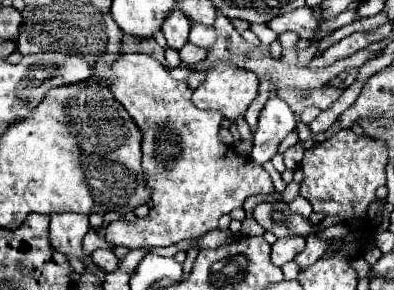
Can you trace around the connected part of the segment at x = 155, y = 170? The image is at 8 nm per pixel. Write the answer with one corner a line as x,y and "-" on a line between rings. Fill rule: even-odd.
124,53
118,55
118,59
112,63
110,73
114,75
114,83
110,83
108,89
112,91
114,99
124,105
138,129
142,129
142,169
146,173
146,189
150,189
152,193
152,207
144,219
138,217
134,221
112,221
106,227
108,243
126,249
156,249
174,245
182,239
198,239
208,231
214,231
218,227
218,219
230,213
232,209
242,207
250,195
275,191
270,175
262,165
250,161
250,157
246,159
234,155
230,145
218,141
223,119
221,113
210,109
198,109
190,99
192,89
186,83
172,79
162,67
162,63
158,63
150,55

